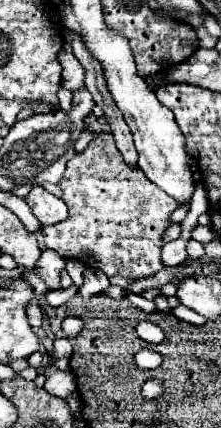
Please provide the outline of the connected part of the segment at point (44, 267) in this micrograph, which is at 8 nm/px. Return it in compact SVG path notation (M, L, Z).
M44 249L40 259L36 261L36 267L32 267L32 273L44 279L48 291L54 291L54 289L60 289L60 275L64 269L66 269L64 257L60 257L52 249Z

